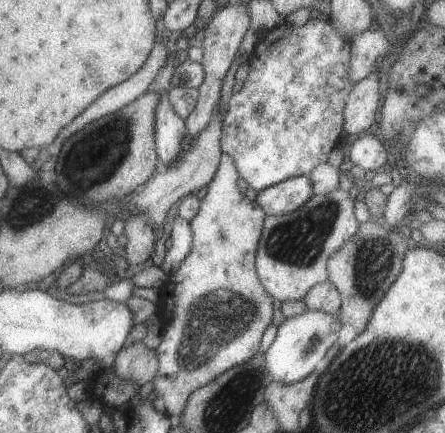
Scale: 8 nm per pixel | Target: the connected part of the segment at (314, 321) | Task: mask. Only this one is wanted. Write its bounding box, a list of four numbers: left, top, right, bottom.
[266,310,343,383]

